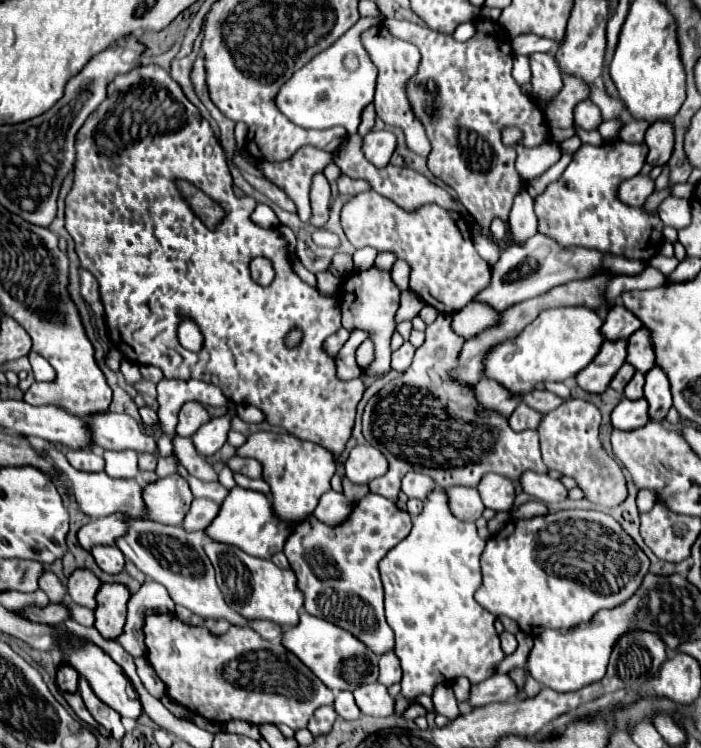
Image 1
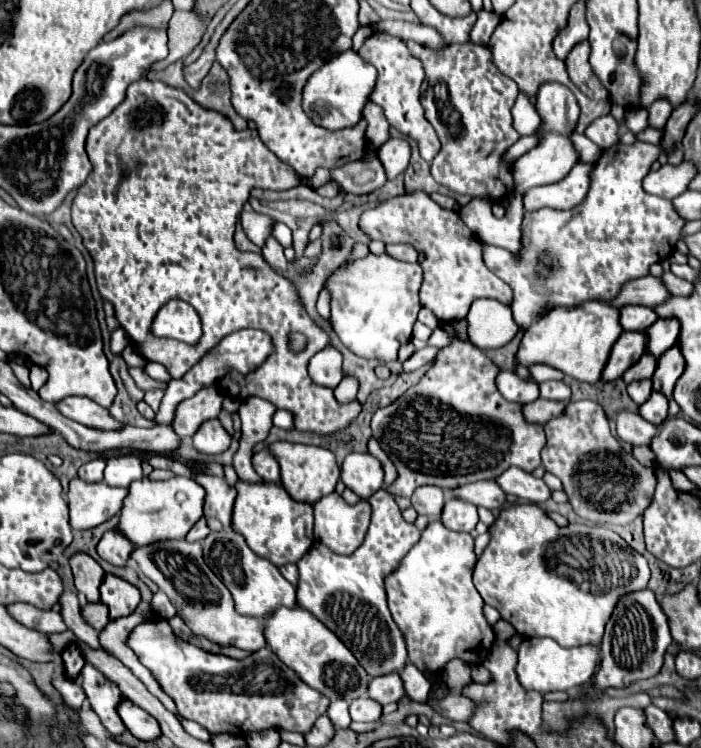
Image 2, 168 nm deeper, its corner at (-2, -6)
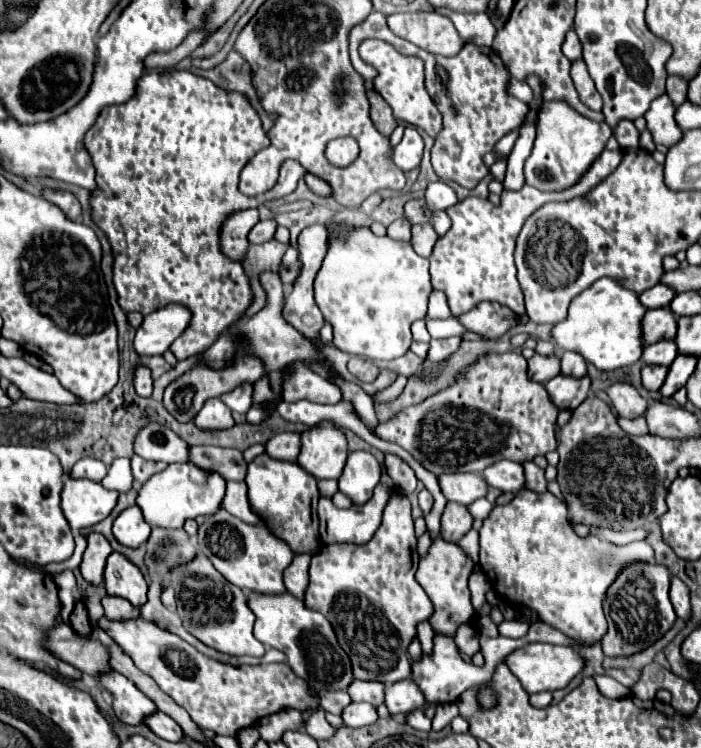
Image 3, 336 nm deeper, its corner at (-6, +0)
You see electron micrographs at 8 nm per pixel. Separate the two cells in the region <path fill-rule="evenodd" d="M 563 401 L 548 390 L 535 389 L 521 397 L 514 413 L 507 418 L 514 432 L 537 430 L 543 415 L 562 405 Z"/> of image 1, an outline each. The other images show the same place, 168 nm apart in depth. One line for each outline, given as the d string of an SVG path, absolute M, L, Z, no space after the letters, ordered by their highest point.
M535 389L532 392L527 392L521 397L521 402L527 404L528 407L536 409L536 412L543 415L552 412L552 410L558 408L563 403L561 398L558 398L558 396L545 389Z
M520 401L518 407L514 409L514 413L507 420L514 432L522 432L525 430L537 430L542 417L543 414L536 412L536 409L528 407L527 404Z

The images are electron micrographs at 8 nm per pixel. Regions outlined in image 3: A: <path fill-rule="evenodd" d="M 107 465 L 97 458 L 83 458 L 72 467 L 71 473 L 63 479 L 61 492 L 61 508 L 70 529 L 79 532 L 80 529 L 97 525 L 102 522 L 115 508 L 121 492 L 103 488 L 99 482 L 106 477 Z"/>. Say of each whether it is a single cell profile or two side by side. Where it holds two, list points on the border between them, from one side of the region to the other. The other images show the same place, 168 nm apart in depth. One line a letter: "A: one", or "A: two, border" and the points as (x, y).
A: two, border (68, 476), (84, 477), (98, 482)

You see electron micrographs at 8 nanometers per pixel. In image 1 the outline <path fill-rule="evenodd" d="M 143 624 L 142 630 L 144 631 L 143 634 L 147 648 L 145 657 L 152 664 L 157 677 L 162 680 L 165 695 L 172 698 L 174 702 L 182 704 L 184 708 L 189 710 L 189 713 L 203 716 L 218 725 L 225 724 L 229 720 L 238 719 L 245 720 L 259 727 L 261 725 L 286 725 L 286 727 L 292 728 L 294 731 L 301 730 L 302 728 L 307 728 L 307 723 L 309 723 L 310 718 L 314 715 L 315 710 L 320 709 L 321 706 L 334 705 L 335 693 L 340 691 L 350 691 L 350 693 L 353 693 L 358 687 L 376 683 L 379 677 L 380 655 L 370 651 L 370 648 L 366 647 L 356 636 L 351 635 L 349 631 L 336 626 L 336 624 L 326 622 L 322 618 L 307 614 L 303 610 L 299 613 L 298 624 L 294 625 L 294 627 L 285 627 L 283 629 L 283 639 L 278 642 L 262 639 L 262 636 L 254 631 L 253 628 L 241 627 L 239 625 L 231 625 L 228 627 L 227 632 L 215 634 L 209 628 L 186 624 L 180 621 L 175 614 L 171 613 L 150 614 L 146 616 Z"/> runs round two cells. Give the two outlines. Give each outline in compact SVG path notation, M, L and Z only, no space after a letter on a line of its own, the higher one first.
M303 610L299 613L298 624L283 629L281 643L298 656L333 693L353 693L356 688L378 680L380 655L370 651L370 648L349 631Z
M171 613L150 614L143 624L147 648L145 657L162 680L165 695L182 704L189 713L203 716L218 725L238 719L259 727L286 725L297 731L307 728L315 710L334 705L335 693L298 656L285 648L281 641L262 639L253 628L231 625L227 632L215 634L209 628L186 624Z

